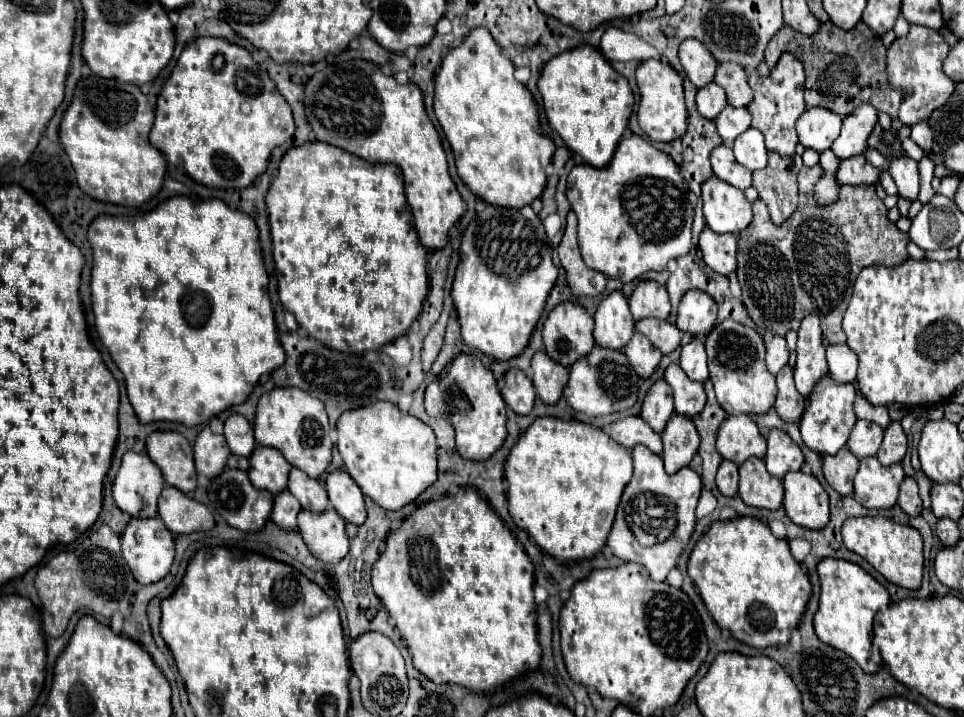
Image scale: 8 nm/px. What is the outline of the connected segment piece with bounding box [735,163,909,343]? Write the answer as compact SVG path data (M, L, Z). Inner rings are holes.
M819 163L815 167L803 167L799 171L799 205L785 221L785 225L773 225L769 219L769 211L761 199L753 203L753 221L749 227L739 233L739 249L737 249L737 279L743 291L743 303L749 311L751 321L769 333L797 331L799 323L805 315L817 313L821 317L821 331L829 339L829 343L845 343L845 333L841 329L841 321L853 291L853 281L857 273L869 265L901 265L907 255L907 241L909 235L899 231L893 221L887 217L887 207L877 197L873 185L841 185L841 197L833 201L833 205L819 207L813 201L813 185L821 179Z

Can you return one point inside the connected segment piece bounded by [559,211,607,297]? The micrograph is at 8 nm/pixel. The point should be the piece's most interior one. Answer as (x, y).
(582, 281)

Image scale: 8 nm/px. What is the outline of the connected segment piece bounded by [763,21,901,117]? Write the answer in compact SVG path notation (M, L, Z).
M829 21L819 27L815 37L805 37L803 33L797 33L789 25L783 25L769 41L763 63L767 63L767 67L773 67L783 51L793 53L805 65L807 107L825 107L845 117L853 109L857 109L857 105L869 103L877 111L883 111L889 117L897 117L901 95L899 91L887 85L887 75L885 75L885 51L887 49L883 47L881 39L863 21L859 21L849 31L837 29L837 25Z

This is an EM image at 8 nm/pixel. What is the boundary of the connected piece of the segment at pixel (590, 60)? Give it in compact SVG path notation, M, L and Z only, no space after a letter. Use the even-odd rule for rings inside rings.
M579 45L545 63L537 89L543 97L547 121L561 135L565 145L585 163L605 167L613 157L635 103L627 79L619 75L595 47Z

